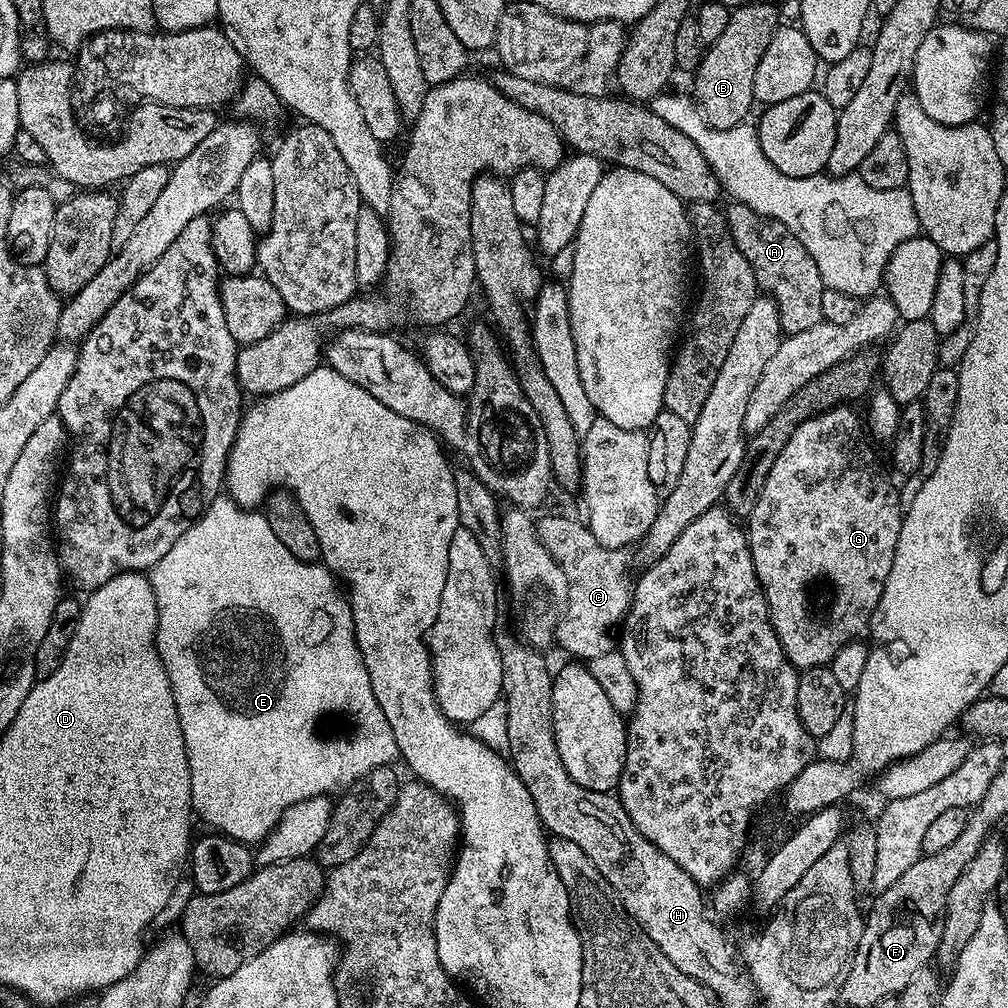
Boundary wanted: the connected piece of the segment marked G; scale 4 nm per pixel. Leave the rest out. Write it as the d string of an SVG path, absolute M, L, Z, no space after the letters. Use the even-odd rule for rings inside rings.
M848 406L826 409L798 425L790 434L789 441L786 442L782 452L771 457L772 465L769 466L768 473L764 476L764 485L761 486L760 493L752 504L748 524L746 520L748 549L752 555L760 589L764 592L768 603L768 616L772 620L772 629L780 640L784 659L797 670L828 666L842 646L846 646L852 640L860 640L869 631L872 615L882 598L884 583L890 574L890 566L894 566L894 550L898 546L898 534L902 530L904 521L906 508L900 503L897 485L895 483L892 485L888 481L887 474L880 469L880 464L876 461L876 452L868 445L869 437L862 427L861 417L859 420L850 409L852 408Z

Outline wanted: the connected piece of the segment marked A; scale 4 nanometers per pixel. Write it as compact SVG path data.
M732 202L729 205L726 215L734 246L738 246L738 250L742 250L742 258L750 262L757 289L778 306L781 333L793 336L821 324L824 320L822 294L825 287L822 274L818 274L818 266L814 266L814 258L810 258L806 246L802 246L802 242L798 242L798 238L794 238L782 222L760 216L745 204Z

